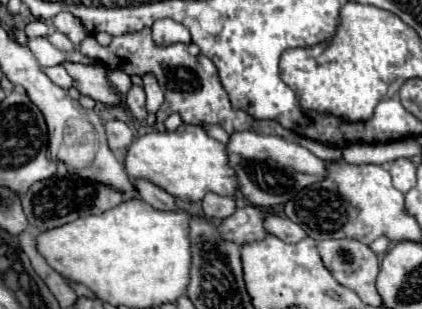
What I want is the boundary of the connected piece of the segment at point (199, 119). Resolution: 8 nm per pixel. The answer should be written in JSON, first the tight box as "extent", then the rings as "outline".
{"extent":[79,29,343,163],"outline":[[[143,29],[139,33],[133,33],[133,35],[113,37],[109,47],[101,47],[95,41],[95,37],[87,37],[79,45],[79,51],[83,55],[99,59],[107,69],[121,69],[127,75],[153,73],[157,77],[163,93],[165,93],[165,103],[157,111],[159,123],[163,123],[171,113],[179,113],[183,123],[193,123],[193,125],[215,123],[215,125],[221,125],[227,133],[255,131],[255,133],[261,133],[261,135],[279,135],[283,139],[289,139],[289,141],[295,141],[295,143],[307,147],[313,155],[321,157],[327,163],[341,163],[343,161],[343,149],[341,147],[321,143],[321,141],[315,141],[315,139],[305,139],[305,137],[281,127],[277,121],[261,121],[261,119],[251,117],[247,111],[233,109],[223,85],[219,83],[217,69],[215,69],[211,59],[207,59],[205,55],[191,57],[187,53],[187,45],[183,45],[183,43],[175,43],[175,45],[169,45],[169,47],[157,47],[151,39],[151,29]]]}

